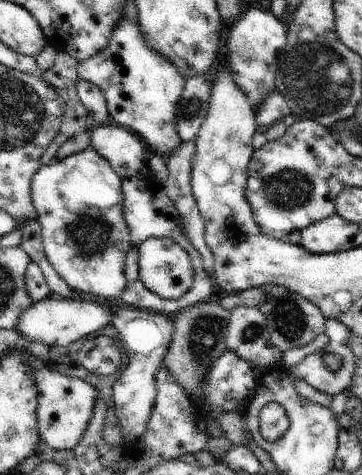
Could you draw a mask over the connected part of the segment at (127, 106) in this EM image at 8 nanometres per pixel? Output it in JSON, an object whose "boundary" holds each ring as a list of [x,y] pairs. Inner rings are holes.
{"boundary":[[[124,16],[114,29],[108,46],[89,59],[79,63],[77,73],[80,79],[93,82],[103,92],[111,122],[129,129],[146,146],[149,145],[151,147],[152,151],[148,151],[149,156],[158,155],[168,164],[173,156],[172,153],[176,152],[183,143],[177,133],[175,118],[177,117],[178,102],[180,102],[184,85],[188,79],[185,79],[178,72],[174,63],[168,62],[164,57],[146,46],[139,24],[129,22],[127,17]]]}

